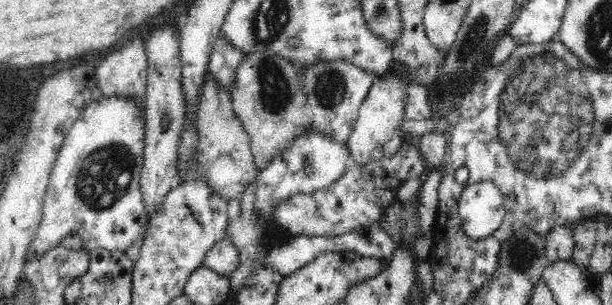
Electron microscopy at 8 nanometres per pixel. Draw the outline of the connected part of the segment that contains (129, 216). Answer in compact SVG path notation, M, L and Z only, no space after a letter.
M115 95L115 96L101 96L99 100L93 100L87 108L82 112L82 115L71 125L69 132L63 142L63 146L60 148L59 155L57 156L55 165L53 166L49 186L47 186L47 192L43 198L43 214L39 228L37 228L37 234L33 238L27 250L27 256L25 256L25 264L33 257L40 255L42 252L47 252L47 249L63 246L69 247L69 249L77 249L77 251L87 251L90 253L98 248L107 249L109 251L123 251L133 246L133 240L139 238L145 225L145 203L143 203L143 193L141 193L141 175L142 167L144 164L144 146L146 136L146 117L143 116L144 101L136 98L130 98L127 95Z

